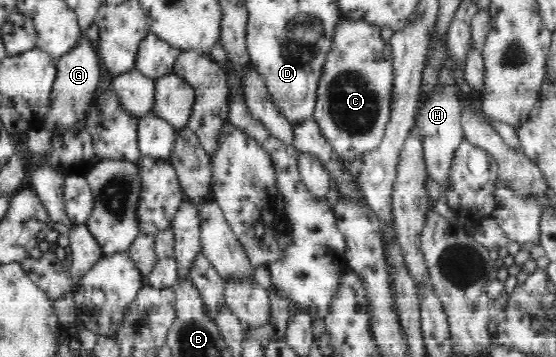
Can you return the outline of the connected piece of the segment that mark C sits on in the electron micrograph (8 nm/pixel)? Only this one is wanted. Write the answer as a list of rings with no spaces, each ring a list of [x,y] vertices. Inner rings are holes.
[[[342,19],[341,22],[335,27],[333,42],[331,44],[331,51],[328,55],[327,61],[323,66],[321,78],[319,78],[318,86],[318,100],[314,108],[313,120],[319,125],[322,135],[327,139],[327,142],[335,153],[339,155],[339,158],[344,159],[346,162],[351,160],[361,159],[366,153],[371,150],[375,150],[386,133],[387,122],[390,121],[391,116],[391,101],[393,101],[393,90],[394,90],[394,52],[391,48],[389,40],[383,40],[381,37],[381,28],[374,23],[365,22],[363,19]]]

